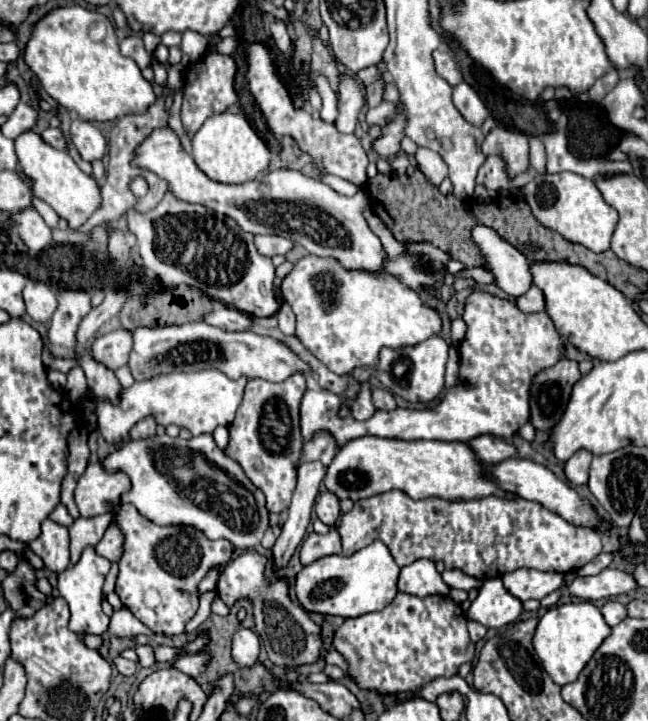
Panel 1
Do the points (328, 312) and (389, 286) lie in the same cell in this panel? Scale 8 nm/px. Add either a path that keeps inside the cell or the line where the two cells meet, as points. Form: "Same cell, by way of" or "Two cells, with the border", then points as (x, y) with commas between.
Same cell, by way of (357, 295)

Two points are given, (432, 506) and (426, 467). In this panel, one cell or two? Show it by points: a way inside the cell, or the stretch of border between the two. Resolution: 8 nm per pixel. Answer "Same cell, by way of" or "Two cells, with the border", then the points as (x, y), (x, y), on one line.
Two cells, with the border (376, 495), (387, 493), (387, 491), (399, 490), (416, 500), (427, 499), (427, 497), (442, 497), (451, 501), (458, 501), (486, 497)

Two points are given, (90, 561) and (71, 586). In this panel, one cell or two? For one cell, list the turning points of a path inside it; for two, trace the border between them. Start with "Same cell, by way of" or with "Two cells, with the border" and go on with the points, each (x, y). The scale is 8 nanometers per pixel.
Same cell, by way of (70, 585)

